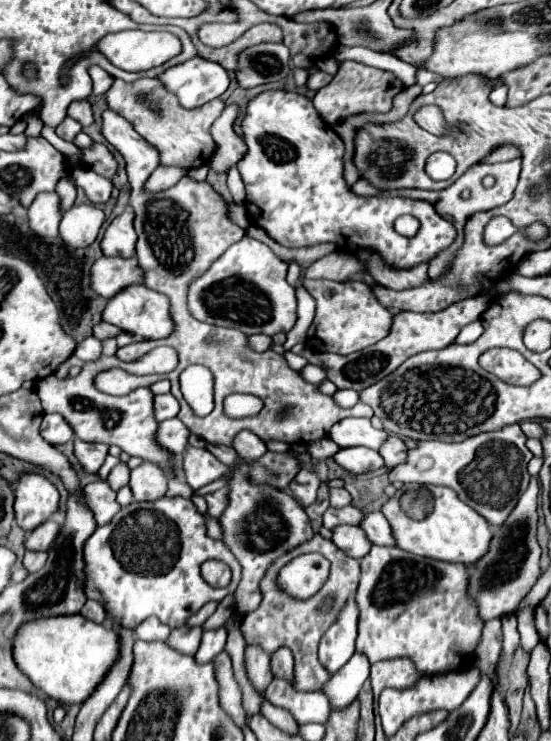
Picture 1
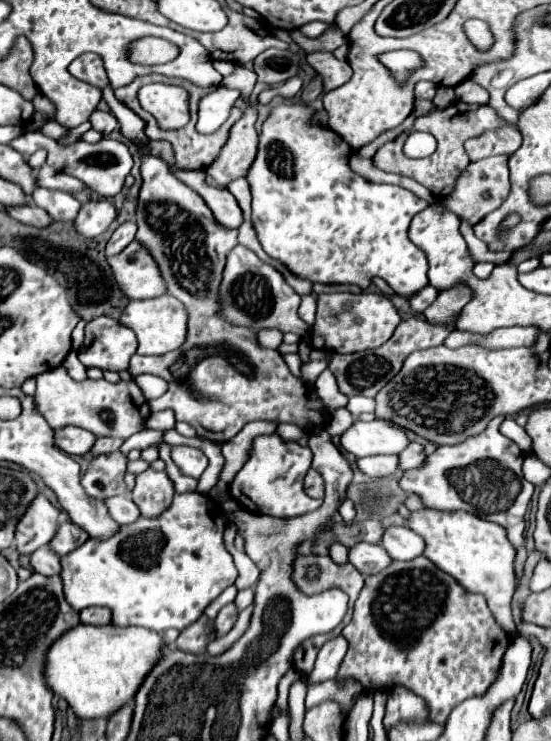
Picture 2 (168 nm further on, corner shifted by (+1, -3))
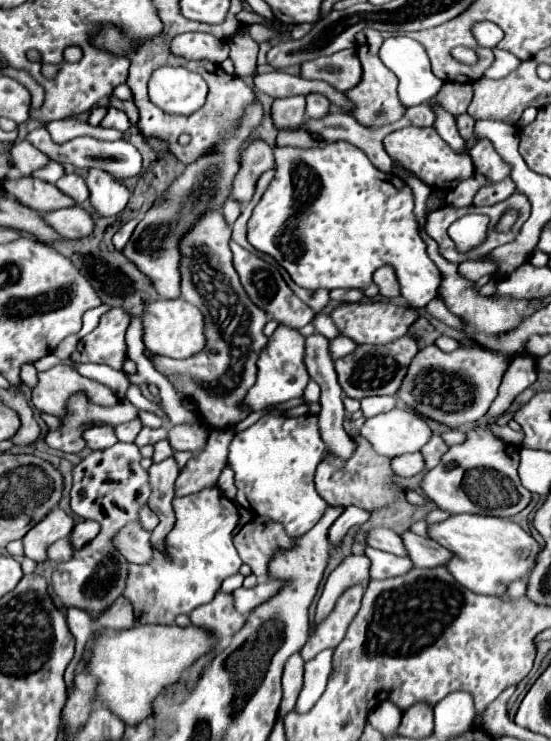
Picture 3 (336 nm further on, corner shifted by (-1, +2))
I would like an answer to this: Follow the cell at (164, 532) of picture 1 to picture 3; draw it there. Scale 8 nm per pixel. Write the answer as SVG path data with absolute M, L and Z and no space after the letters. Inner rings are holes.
M219 488L175 498L173 508L177 522L165 538L165 550L153 548L149 564L129 564L123 596L133 604L137 624L173 624L179 614L191 614L213 600L221 582L243 564L231 536L239 524L239 510Z

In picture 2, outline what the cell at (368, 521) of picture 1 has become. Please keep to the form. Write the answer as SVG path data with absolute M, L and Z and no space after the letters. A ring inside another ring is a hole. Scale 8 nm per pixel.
M387 527L381 545L395 561L411 561L415 557L421 557L425 551L423 539L409 527Z

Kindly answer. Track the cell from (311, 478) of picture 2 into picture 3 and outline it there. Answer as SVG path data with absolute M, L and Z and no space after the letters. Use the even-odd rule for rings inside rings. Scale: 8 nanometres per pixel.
M357 436L357 450L353 454L353 458L349 460L341 460L335 456L329 456L325 460L321 460L321 464L317 466L315 472L315 488L319 492L319 496L327 502L327 504L341 504L341 506L359 506L365 510L375 510L381 506L387 506L389 502L393 502L397 498L397 490L391 488L391 468L389 468L389 458L379 456L373 452L373 448L369 448L369 442L363 440L361 436Z

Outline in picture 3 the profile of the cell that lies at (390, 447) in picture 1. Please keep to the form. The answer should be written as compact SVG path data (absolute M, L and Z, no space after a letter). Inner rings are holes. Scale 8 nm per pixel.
M431 436L431 440L425 444L425 448L421 448L421 456L425 460L427 470L435 468L441 460L441 456L447 452L447 444L441 440L441 436Z

